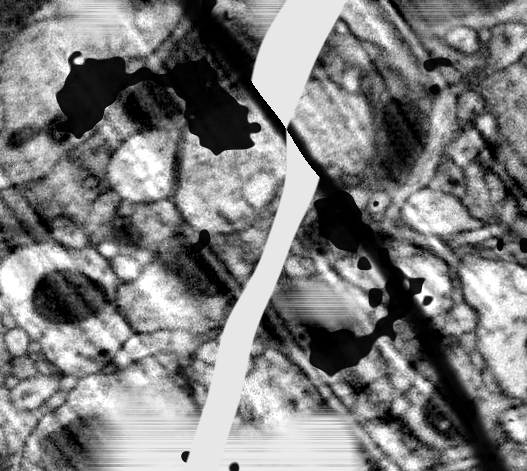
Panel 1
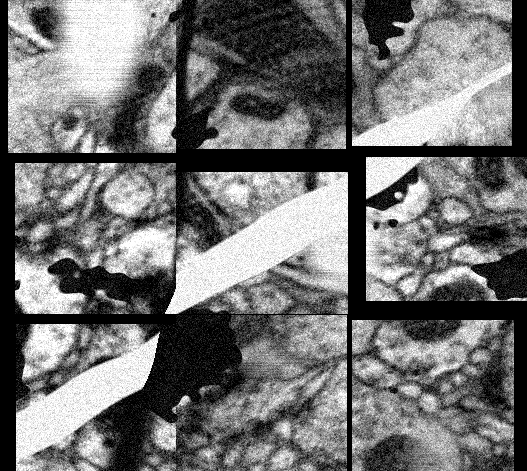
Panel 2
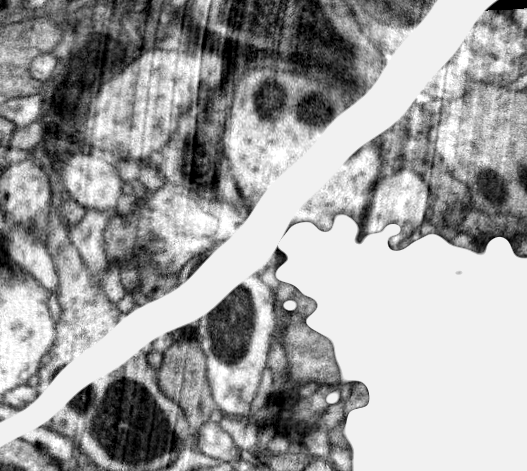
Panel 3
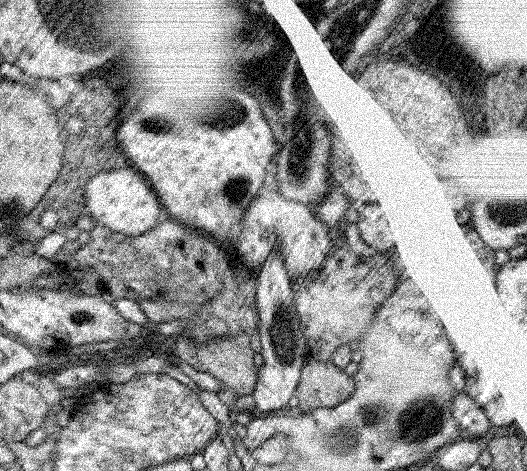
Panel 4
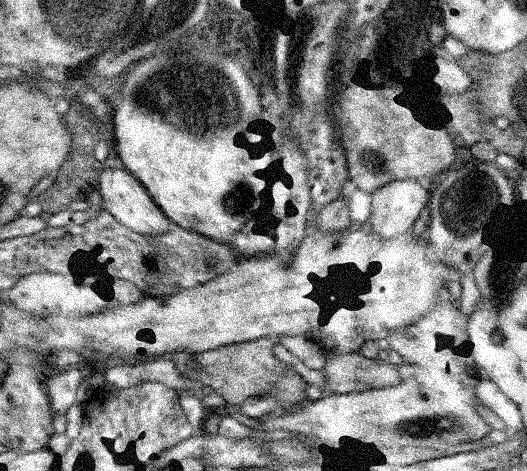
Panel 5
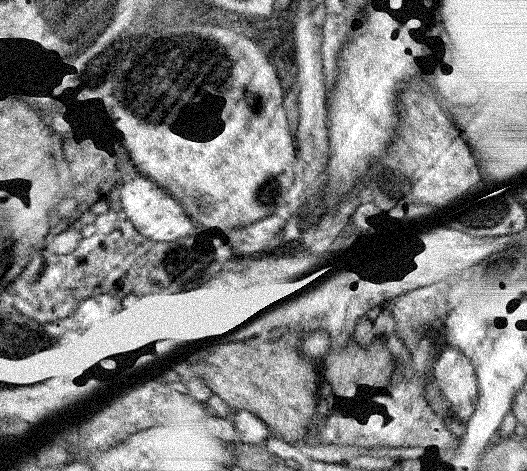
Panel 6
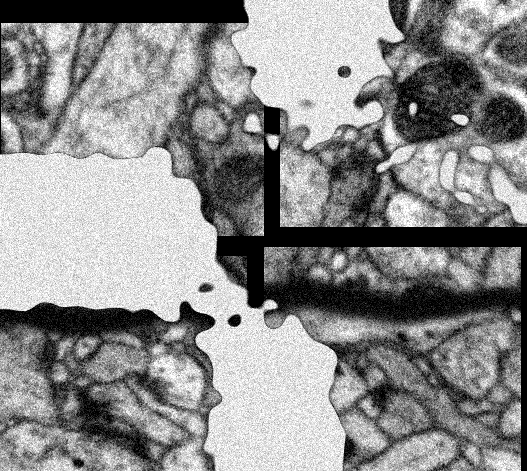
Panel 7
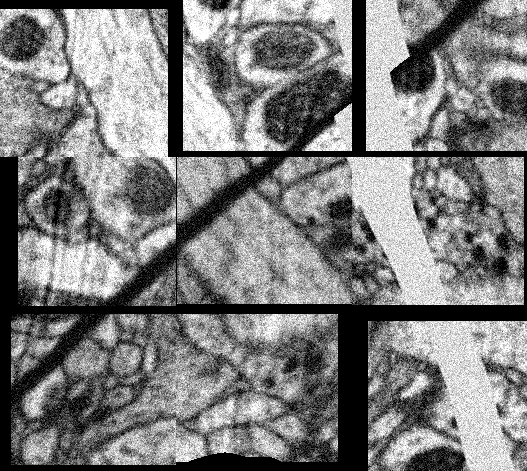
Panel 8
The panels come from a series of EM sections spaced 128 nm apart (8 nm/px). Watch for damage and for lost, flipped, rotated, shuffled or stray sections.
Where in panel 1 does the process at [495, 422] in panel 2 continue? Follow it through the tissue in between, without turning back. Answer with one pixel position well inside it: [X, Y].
[31, 393]

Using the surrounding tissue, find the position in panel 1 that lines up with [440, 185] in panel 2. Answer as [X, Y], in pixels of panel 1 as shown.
[98, 161]

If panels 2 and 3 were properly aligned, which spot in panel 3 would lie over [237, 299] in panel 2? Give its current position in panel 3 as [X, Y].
[260, 289]

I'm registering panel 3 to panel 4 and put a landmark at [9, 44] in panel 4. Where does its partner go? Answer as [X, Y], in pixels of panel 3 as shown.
[498, 74]

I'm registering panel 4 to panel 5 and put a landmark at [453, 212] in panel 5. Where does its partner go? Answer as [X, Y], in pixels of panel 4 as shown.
[490, 216]

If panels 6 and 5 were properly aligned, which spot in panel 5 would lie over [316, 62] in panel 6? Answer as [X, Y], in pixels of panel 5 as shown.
[296, 83]

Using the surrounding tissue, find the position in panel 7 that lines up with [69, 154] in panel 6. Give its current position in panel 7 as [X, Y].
[344, 167]

